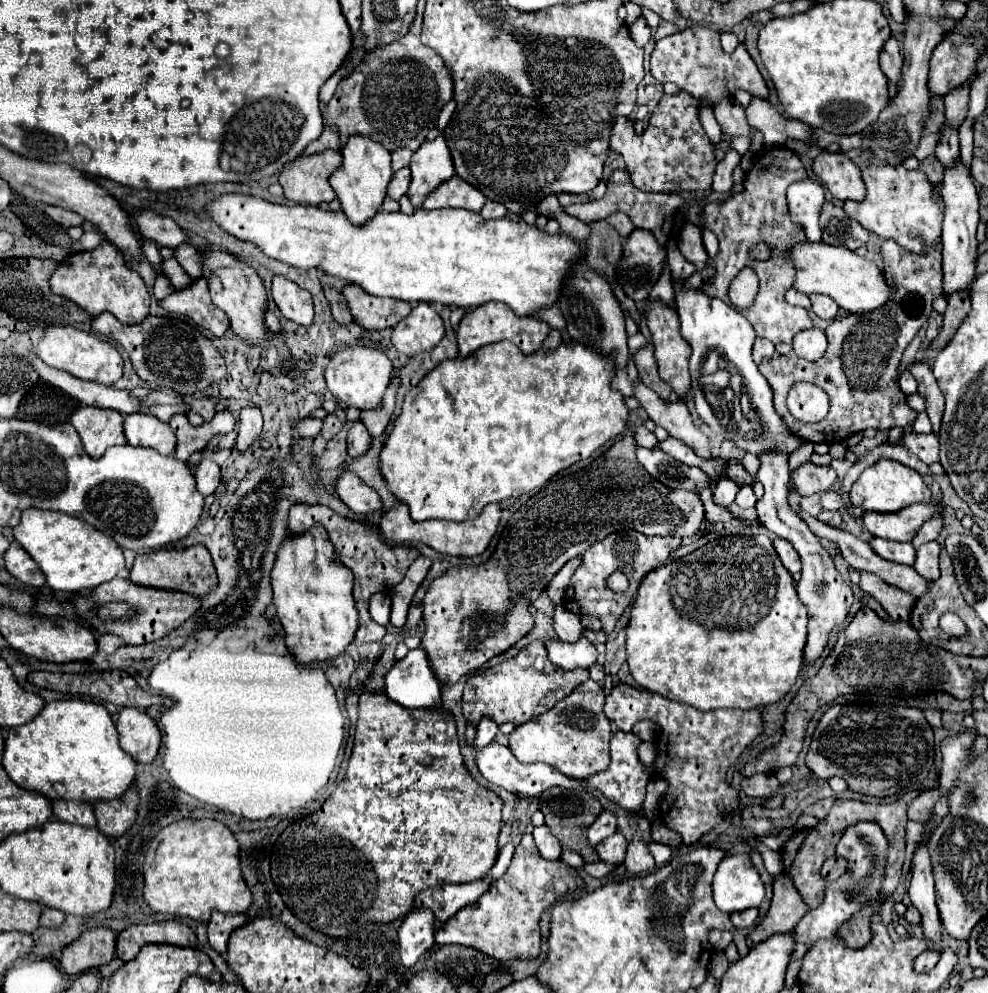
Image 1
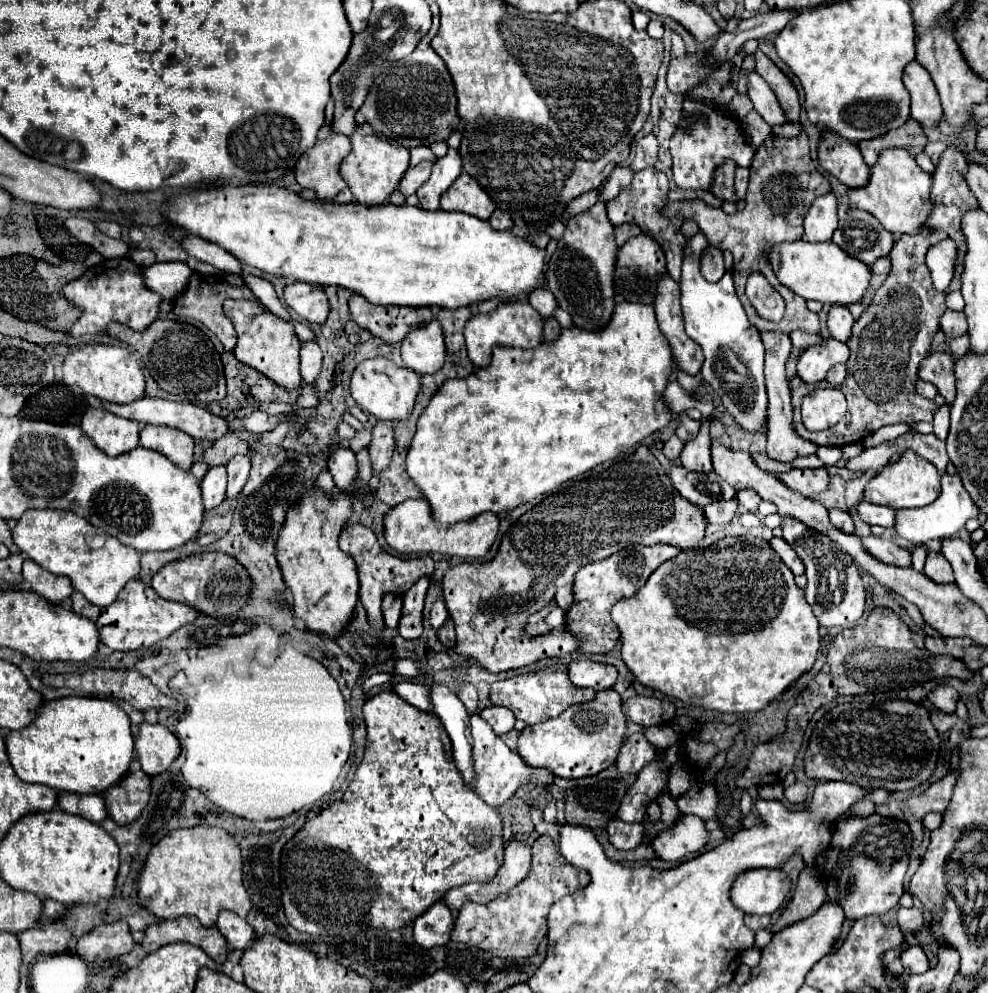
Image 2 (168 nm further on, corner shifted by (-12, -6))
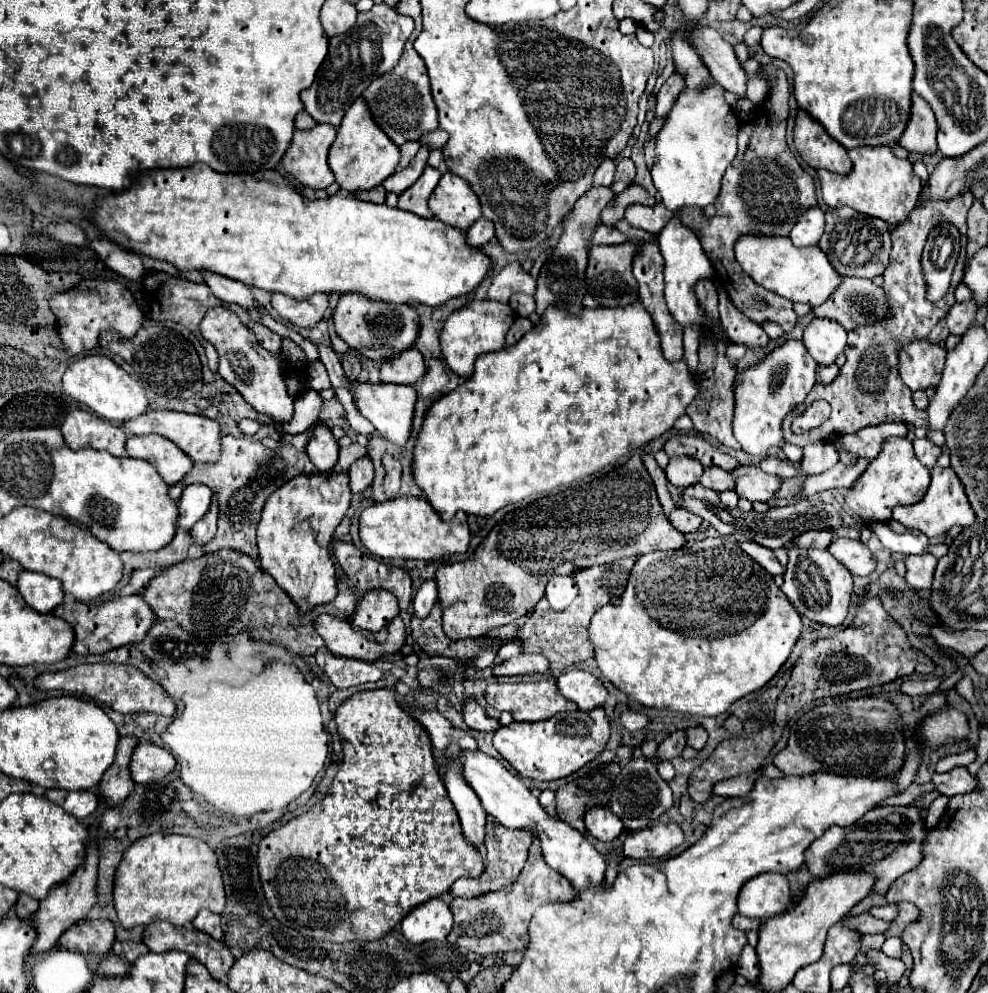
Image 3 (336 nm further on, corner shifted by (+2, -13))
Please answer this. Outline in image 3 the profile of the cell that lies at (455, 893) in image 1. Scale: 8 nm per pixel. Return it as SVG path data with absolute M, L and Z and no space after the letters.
M488 815L488 825L490 825L490 831L486 831L486 851L488 851L486 869L478 879L468 879L468 881L458 879L452 885L454 897L478 897L488 891L498 891L504 885L516 881L516 877L520 875L520 871L526 863L528 849L532 843L532 833L528 829L506 829L504 825L498 825L490 815Z

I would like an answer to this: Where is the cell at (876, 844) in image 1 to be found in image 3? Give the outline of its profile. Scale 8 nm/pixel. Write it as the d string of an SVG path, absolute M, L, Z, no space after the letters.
M906 805L906 807L876 807L872 811L868 811L860 821L856 821L854 825L842 829L842 827L830 827L818 841L814 841L804 855L804 863L808 865L810 873L814 877L826 877L838 871L860 871L864 869L866 873L874 873L876 875L876 883L874 883L874 893L884 895L886 889L906 871L914 869L920 861L922 861L922 843L926 839L926 825L922 819L922 809L916 805Z

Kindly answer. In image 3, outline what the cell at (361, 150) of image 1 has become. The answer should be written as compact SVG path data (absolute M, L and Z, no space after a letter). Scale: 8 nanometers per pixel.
M358 97L346 111L342 125L338 127L336 141L332 143L328 155L328 165L334 171L338 185L348 191L374 189L396 171L398 161L400 161L398 145L394 145L394 141L390 141L390 137L386 137L382 129L378 129L378 125L374 125L370 109L366 109L366 101Z

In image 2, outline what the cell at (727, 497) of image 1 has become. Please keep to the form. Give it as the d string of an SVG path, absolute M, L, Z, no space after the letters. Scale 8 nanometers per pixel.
M732 498L728 502L714 502L714 504L704 506L704 514L706 514L708 524L718 524L718 526L730 524L732 518L738 512L738 506L740 506L738 498Z

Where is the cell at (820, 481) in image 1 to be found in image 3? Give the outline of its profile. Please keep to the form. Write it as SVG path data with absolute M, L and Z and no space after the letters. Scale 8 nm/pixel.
M740 465L732 471L732 475L736 481L734 491L738 497L746 497L750 501L768 501L780 487L780 477L768 475L754 465Z

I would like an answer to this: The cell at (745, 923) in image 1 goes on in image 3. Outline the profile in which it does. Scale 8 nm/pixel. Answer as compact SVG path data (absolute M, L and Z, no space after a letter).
M740 913L732 919L732 925L736 927L736 929L740 929L740 931L750 931L750 929L754 929L754 931L758 931L758 927L760 927L760 919L750 919L750 917L742 917Z

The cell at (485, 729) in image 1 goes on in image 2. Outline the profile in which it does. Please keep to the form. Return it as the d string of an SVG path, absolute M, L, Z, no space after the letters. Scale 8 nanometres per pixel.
M490 706L490 708L484 708L480 712L480 716L492 726L492 730L502 736L506 732L510 732L514 728L514 714L508 710L508 708L500 708L500 706Z

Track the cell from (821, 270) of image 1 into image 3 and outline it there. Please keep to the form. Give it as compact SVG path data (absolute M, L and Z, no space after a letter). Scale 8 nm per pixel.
M742 235L734 243L734 251L736 251L736 261L740 263L742 271L750 275L758 285L790 301L808 303L810 307L822 305L842 281L842 277L830 267L830 261L820 251L820 247L800 249L800 247L794 247L788 237Z

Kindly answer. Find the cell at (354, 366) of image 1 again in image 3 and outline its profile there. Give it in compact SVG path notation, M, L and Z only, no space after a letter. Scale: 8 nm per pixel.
M356 383L352 389L354 393L354 403L356 403L356 409L368 419L372 421L372 425L378 429L378 433L404 447L410 439L410 433L412 433L412 419L414 419L414 403L416 403L416 389L410 387L410 385L392 385L392 383L376 383L376 385L370 385L370 383Z

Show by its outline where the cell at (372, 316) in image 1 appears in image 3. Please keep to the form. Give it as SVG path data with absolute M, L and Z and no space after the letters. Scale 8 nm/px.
M346 293L336 305L334 327L346 345L362 357L390 359L414 345L418 337L418 313L410 305L386 305L382 301L366 301L358 293Z

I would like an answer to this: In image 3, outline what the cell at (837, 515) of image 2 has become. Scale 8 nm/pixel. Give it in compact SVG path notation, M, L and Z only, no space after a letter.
M806 531L802 535L798 535L792 545L798 549L826 549L832 541L832 533L830 531Z

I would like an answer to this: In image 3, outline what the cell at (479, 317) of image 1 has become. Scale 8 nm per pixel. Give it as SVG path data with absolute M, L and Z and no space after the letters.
M474 299L466 307L454 311L448 319L446 325L442 327L442 353L448 363L448 367L460 375L460 377L470 377L474 373L474 361L490 351L500 351L504 347L504 337L510 325L514 323L514 311L506 303L498 303L492 299Z

